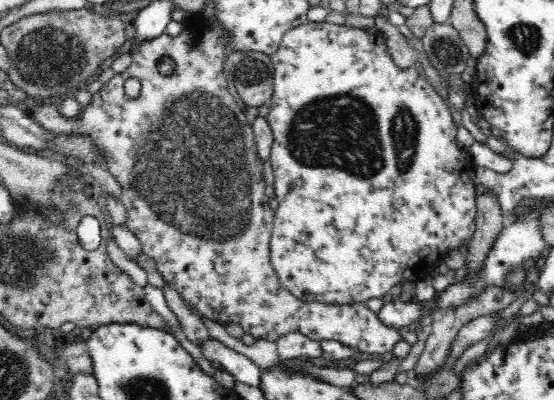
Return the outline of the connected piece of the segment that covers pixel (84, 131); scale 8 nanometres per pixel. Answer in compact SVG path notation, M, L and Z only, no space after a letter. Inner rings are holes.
M183 31L179 37L169 37L168 34L158 36L156 39L147 42L141 42L132 51L133 63L126 71L116 73L113 78L107 79L97 91L91 95L91 101L81 106L78 116L67 116L63 114L62 105L51 103L50 105L42 104L35 111L29 113L30 118L46 133L52 133L54 137L88 137L94 147L94 152L101 157L101 162L105 163L107 171L121 185L121 194L123 205L126 209L126 225L136 235L142 247L142 251L149 257L152 257L157 264L158 271L170 284L179 292L183 298L185 306L196 316L204 317L209 321L215 321L219 324L237 323L243 329L244 333L249 333L253 337L264 339L265 341L276 342L281 336L289 333L300 333L309 340L320 343L321 341L339 341L349 345L359 352L363 353L387 353L390 352L393 345L400 340L399 332L396 329L387 327L381 323L377 314L371 311L366 302L358 302L346 305L327 304L321 302L305 302L293 295L289 290L284 289L281 280L277 277L277 272L271 264L270 239L272 236L273 219L275 219L275 209L269 204L269 196L266 194L266 183L264 175L264 161L261 160L257 152L257 144L251 121L247 121L243 109L237 105L237 99L229 91L229 83L225 78L224 64L228 57L225 52L225 46L221 44L217 34L206 34L195 41L191 33ZM169 58L175 69L171 75L164 75L160 71L160 64ZM127 79L138 79L141 83L141 92L137 97L129 97L125 93L125 81Z

